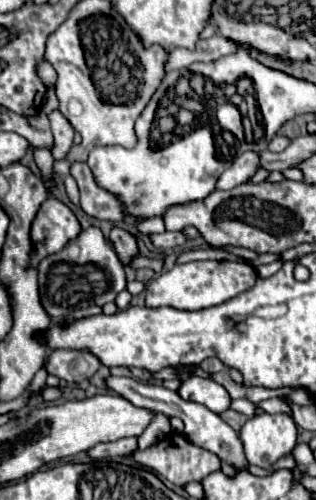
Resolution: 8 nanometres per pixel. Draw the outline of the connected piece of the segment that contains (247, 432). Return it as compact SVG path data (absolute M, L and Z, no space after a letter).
M288 413L254 415L240 429L240 439L248 463L268 469L294 449L296 423Z

